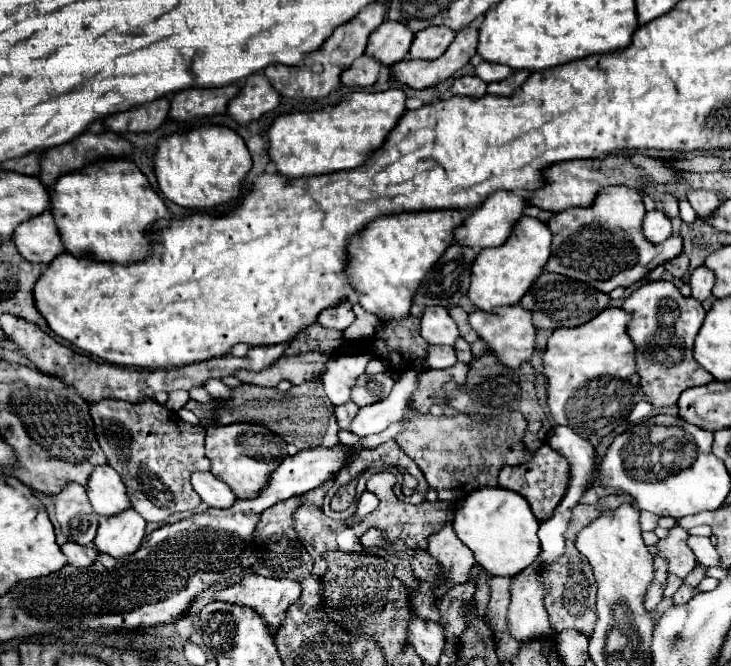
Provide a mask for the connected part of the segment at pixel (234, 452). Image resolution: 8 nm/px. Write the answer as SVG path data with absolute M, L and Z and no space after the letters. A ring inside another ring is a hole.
M228 424L228 426L206 426L206 456L212 462L212 474L224 480L238 498L252 500L266 486L270 474L288 456L286 442L274 432L256 434L250 424Z

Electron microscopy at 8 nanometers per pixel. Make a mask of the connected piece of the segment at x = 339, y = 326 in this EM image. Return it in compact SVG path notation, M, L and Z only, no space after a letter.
M342 302L338 304L338 308L326 308L326 312L320 312L318 316L318 324L332 330L344 330L352 322L354 322L354 312L350 302Z

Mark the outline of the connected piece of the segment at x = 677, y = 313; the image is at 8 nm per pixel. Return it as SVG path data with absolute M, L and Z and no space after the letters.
M658 280L636 288L624 300L622 308L632 314L628 334L636 344L640 386L654 406L672 406L676 404L680 392L694 386L704 386L714 380L692 356L694 338L706 316L702 304L696 298L686 298L672 282Z

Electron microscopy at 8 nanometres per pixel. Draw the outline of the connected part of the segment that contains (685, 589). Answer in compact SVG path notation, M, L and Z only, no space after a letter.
M684 582L684 584L678 588L678 592L674 594L672 602L674 602L674 604L684 604L684 602L688 602L692 596L694 596L694 588L690 588L690 586Z

